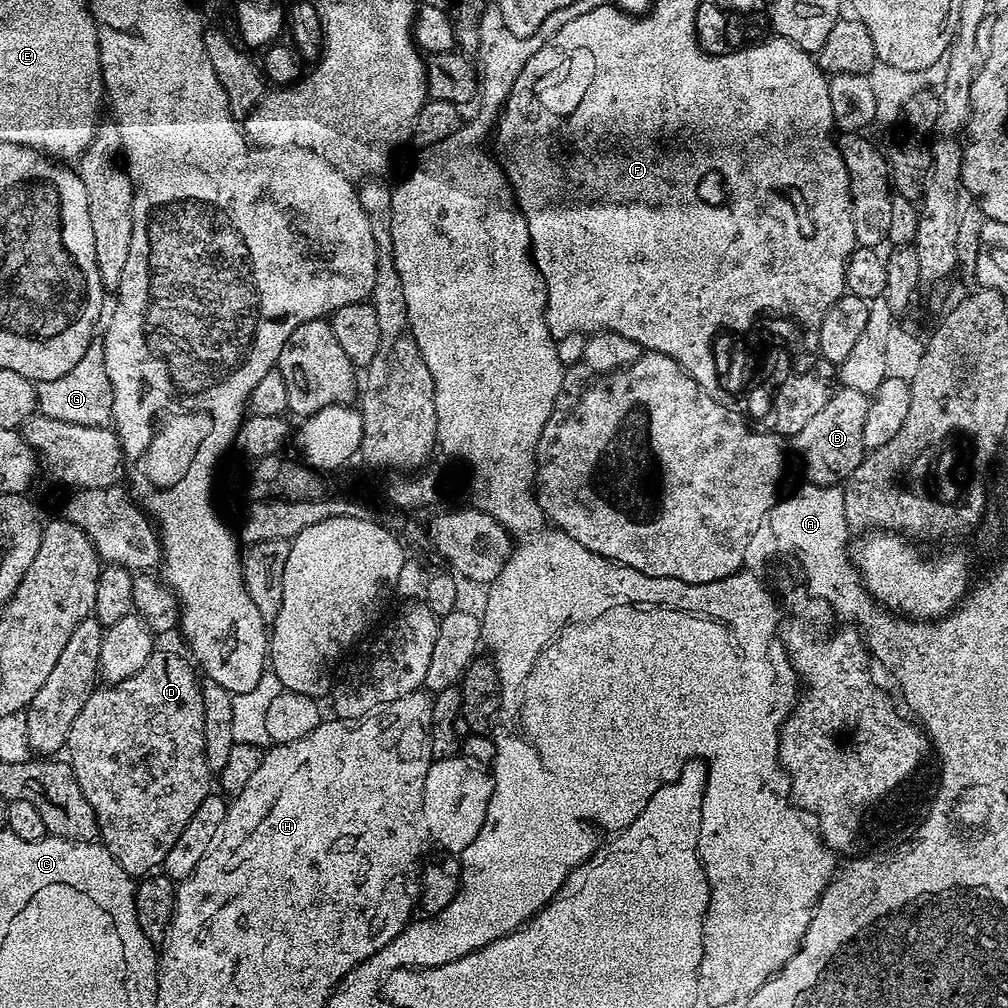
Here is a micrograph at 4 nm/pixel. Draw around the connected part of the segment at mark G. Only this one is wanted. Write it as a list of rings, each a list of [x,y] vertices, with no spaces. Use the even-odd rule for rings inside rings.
[[[93,337],[81,361],[68,374],[58,379],[39,380],[35,385],[37,409],[41,415],[95,428],[105,427],[111,421],[113,390],[106,374],[103,337]]]

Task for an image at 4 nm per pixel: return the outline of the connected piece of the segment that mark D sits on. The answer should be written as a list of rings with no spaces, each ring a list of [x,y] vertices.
[[[153,651],[138,674],[92,691],[82,710],[78,710],[74,726],[70,726],[66,760],[72,765],[78,786],[82,786],[82,794],[86,794],[86,802],[90,802],[90,810],[94,810],[99,843],[133,878],[155,873],[163,865],[170,846],[182,834],[186,822],[194,818],[194,810],[210,795],[202,734],[201,681],[196,680],[197,673],[189,664],[176,652]]]

